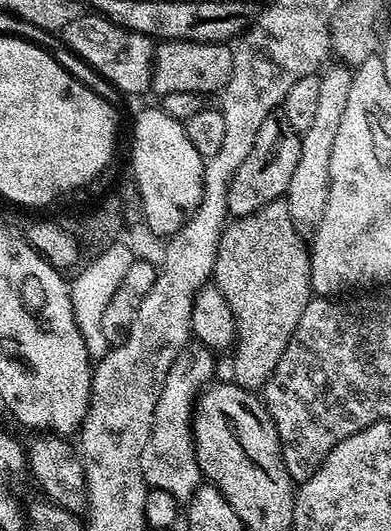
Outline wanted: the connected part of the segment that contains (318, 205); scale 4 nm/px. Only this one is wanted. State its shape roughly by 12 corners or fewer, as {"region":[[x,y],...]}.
{"region":[[353,68],[320,75],[314,125],[300,135],[286,202],[314,229],[326,213],[330,153],[346,113]]}

